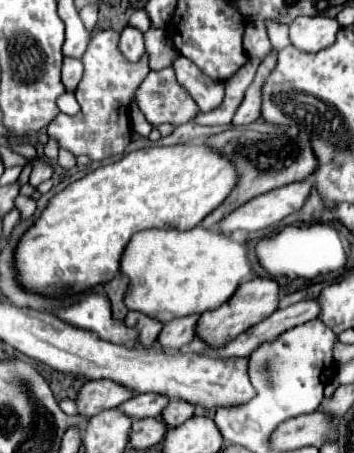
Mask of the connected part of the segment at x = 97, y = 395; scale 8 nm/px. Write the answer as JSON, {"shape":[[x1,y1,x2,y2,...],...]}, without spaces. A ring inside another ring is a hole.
{"shape":[[87,381,77,393,77,415,93,417,105,409,119,407,133,393,113,381]]}

